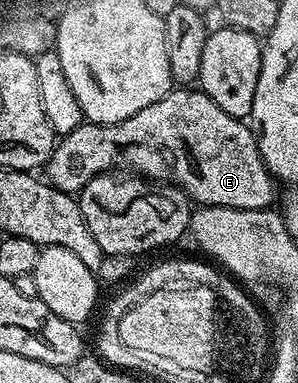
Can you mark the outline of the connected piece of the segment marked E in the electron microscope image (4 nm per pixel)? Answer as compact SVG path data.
M174 89L167 93L167 97L163 97L163 101L155 101L155 105L139 109L139 113L135 113L135 117L127 117L127 121L86 121L71 133L60 136L47 164L47 181L60 191L80 193L87 181L118 169L125 173L136 173L150 181L164 181L179 187L194 204L207 207L263 211L274 206L279 188L278 180L269 172L268 165L259 153L254 128L248 122L231 117L231 113L223 113L223 109L219 109L219 105L215 105L215 101L211 101L211 97L207 97L200 89Z

